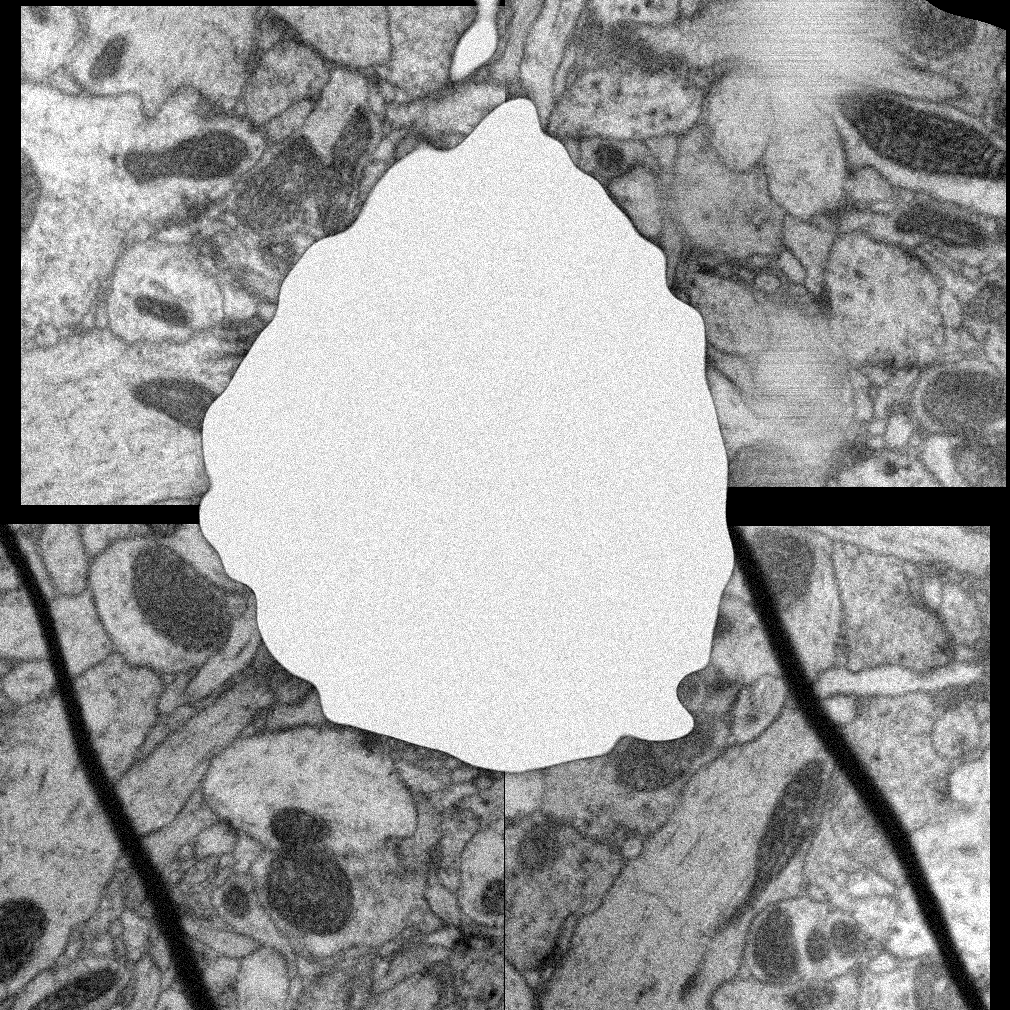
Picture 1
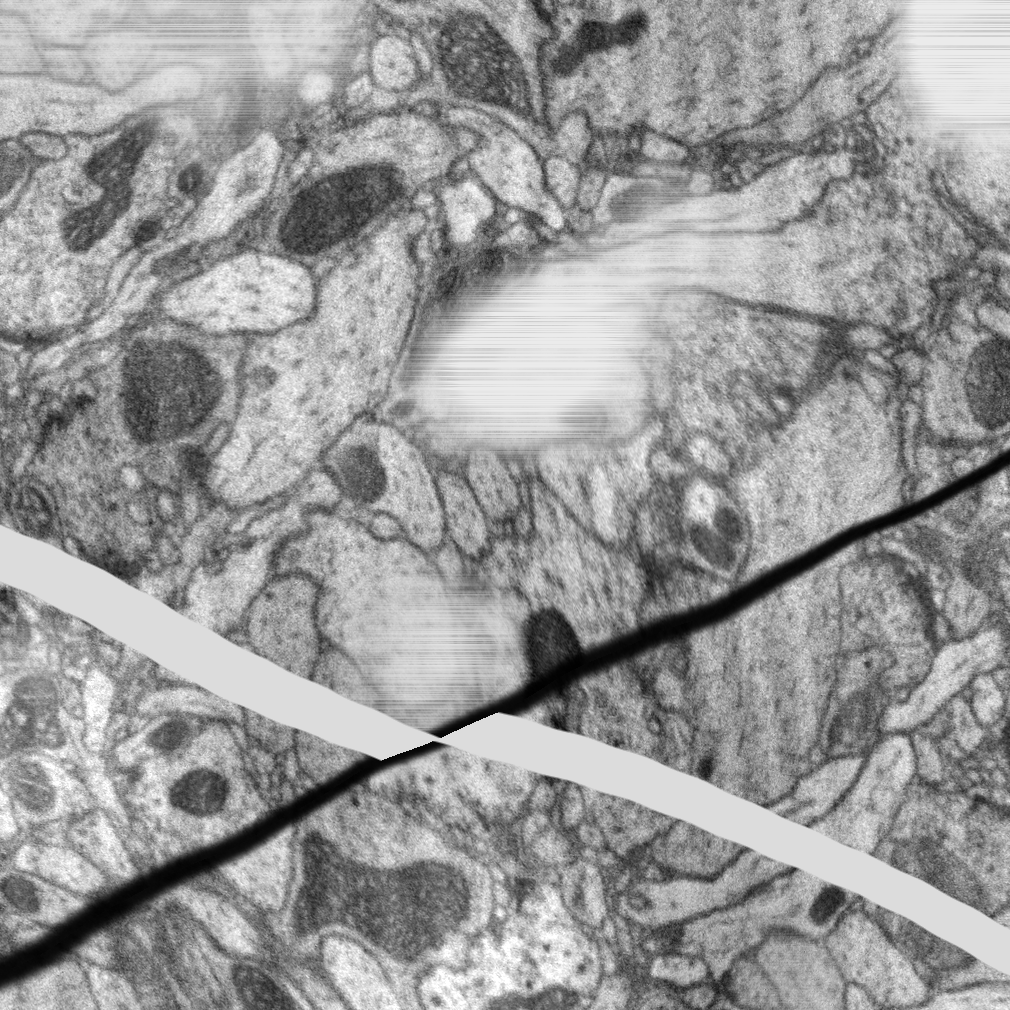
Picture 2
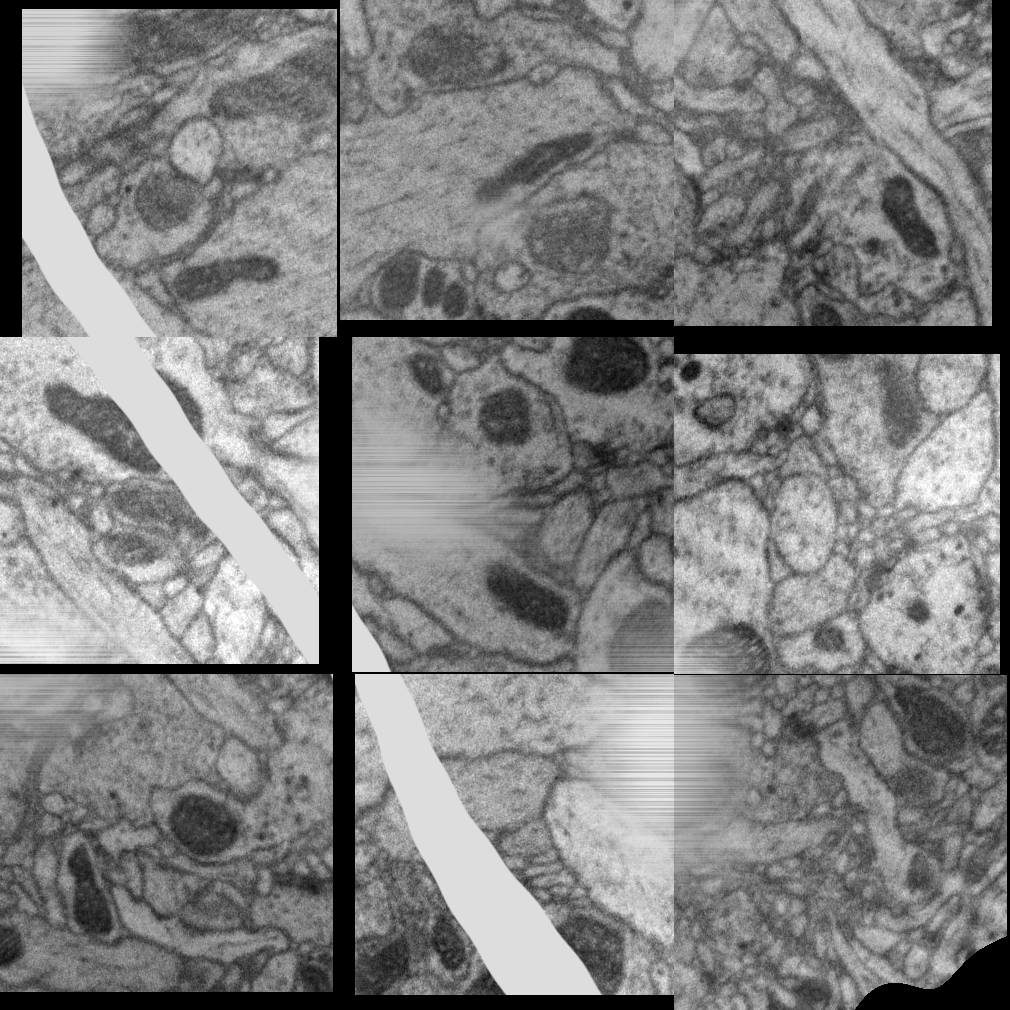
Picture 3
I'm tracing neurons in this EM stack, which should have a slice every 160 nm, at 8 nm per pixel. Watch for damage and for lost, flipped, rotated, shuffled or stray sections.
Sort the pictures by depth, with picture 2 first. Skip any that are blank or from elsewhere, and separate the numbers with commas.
2, 3, 1

